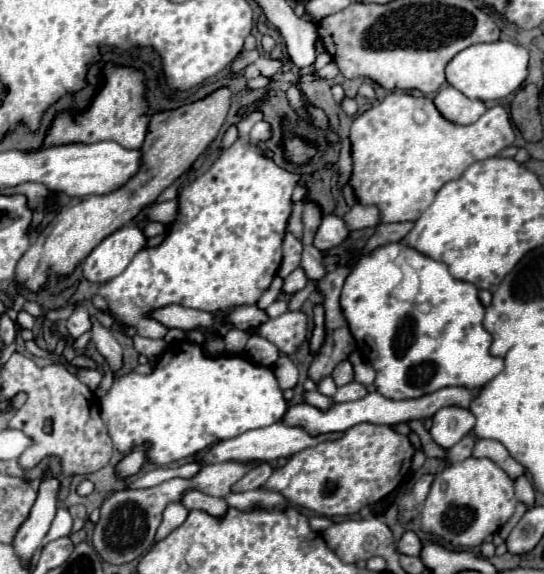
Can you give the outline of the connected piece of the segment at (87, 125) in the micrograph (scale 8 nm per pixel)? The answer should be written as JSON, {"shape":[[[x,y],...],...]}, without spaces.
{"shape":[[[105,63],[103,67],[103,87],[93,97],[91,105],[79,113],[61,109],[55,113],[51,127],[43,139],[41,149],[69,143],[97,143],[97,141],[117,141],[127,149],[139,149],[145,141],[149,127],[149,103],[145,99],[145,73],[137,67],[125,67],[115,63]]]}

